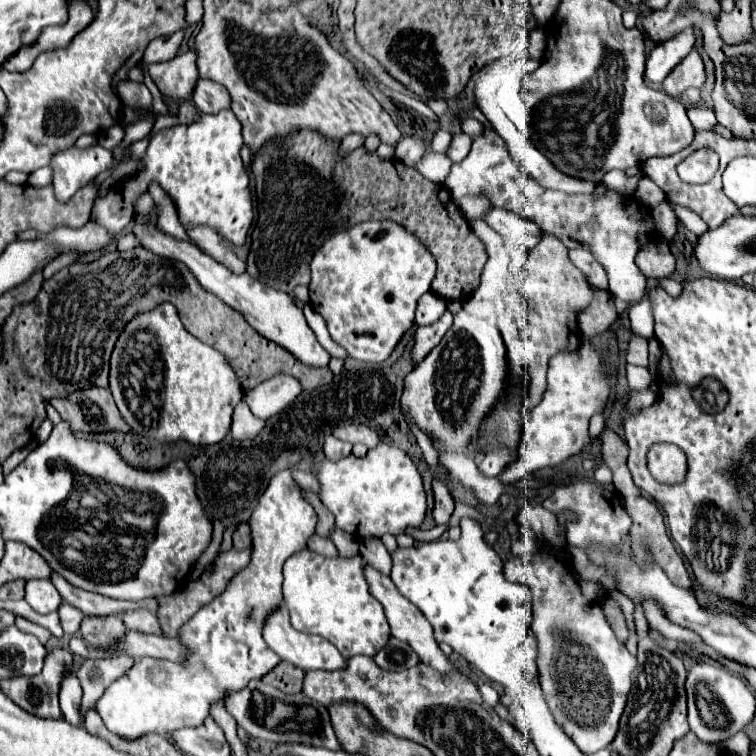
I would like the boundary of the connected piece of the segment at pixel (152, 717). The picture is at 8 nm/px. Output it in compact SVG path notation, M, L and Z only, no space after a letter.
M290 470L278 472L266 492L260 496L256 510L252 512L250 520L250 536L252 536L252 554L250 562L228 582L222 594L218 594L212 602L204 604L182 628L178 634L180 644L188 650L182 662L170 660L138 660L128 674L118 678L104 696L96 702L96 710L100 712L108 730L134 740L136 736L144 736L148 732L168 734L172 728L186 728L186 726L200 726L208 716L214 704L222 704L230 692L238 692L248 686L250 680L266 676L276 664L280 664L280 656L274 654L264 638L262 628L266 618L280 608L282 604L282 566L284 562L306 548L308 538L314 534L316 526L316 512L314 508L300 496L298 484L292 480Z

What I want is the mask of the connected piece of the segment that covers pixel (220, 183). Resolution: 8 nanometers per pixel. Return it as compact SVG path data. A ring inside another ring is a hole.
M230 110L218 114L202 114L190 124L176 124L164 128L150 138L148 150L142 158L144 170L116 182L104 198L96 198L92 218L104 228L120 234L134 222L134 204L140 194L148 192L150 182L158 182L172 198L180 224L190 230L194 226L208 226L220 232L234 248L244 246L248 228L252 224L252 196L248 170L240 158L242 134L240 122Z

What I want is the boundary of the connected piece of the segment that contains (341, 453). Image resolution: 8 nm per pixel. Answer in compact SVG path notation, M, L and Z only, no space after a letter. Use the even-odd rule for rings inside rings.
M326 436L326 442L324 442L324 456L326 456L328 460L346 458L346 456L350 456L350 452L352 452L352 444L340 442L340 440L336 440L334 436Z

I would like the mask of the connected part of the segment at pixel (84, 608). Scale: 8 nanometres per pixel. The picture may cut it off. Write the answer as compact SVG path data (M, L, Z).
M56 572L50 574L50 582L60 592L62 600L74 608L78 608L86 616L108 616L108 614L120 614L124 608L152 608L156 612L156 600L142 600L142 602L124 602L124 600L112 600L104 598L94 592L84 592L72 584L68 584L62 576L56 576Z

